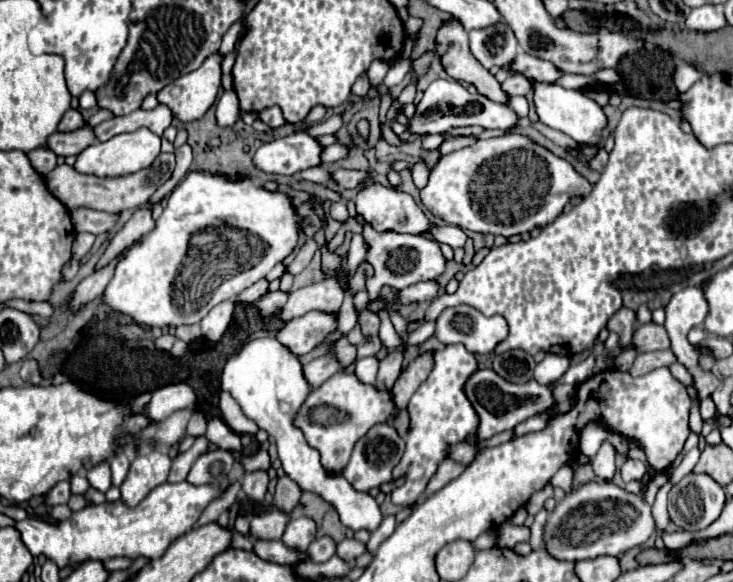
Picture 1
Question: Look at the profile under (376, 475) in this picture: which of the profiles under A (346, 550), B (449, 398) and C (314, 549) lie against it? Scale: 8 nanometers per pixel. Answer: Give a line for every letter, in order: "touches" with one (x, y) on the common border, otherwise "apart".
A: apart
B: touches (399, 460)
C: apart

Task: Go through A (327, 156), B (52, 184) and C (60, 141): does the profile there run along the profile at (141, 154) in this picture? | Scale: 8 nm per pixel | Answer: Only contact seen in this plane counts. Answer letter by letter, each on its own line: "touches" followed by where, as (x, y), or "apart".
A: apart
B: touches (116, 175)
C: touches (86, 147)

